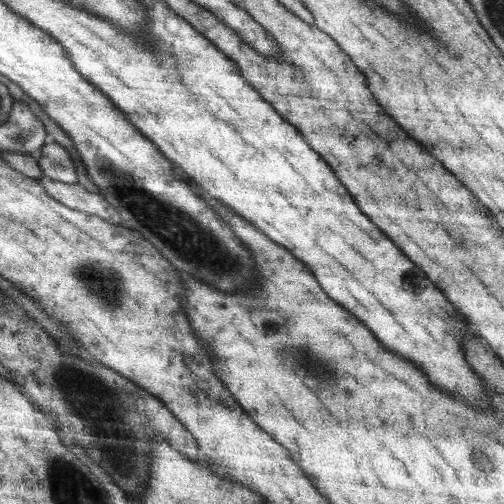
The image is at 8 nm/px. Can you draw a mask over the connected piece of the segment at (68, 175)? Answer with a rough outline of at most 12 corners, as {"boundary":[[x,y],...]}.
{"boundary":[[49,141],[38,154],[41,172],[52,180],[76,184],[72,158]]}

